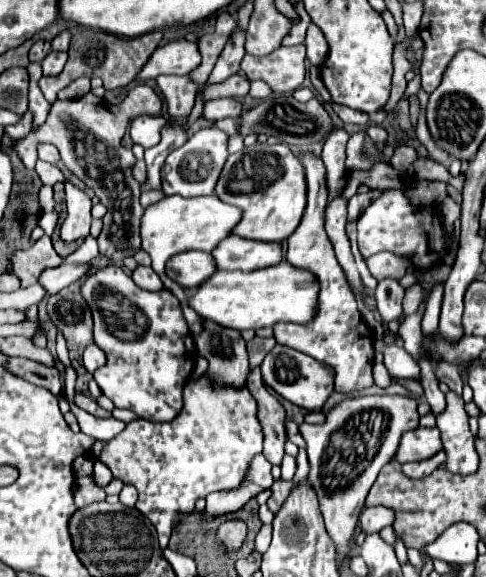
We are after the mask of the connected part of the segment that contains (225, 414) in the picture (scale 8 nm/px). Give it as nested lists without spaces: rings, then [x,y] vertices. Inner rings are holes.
[[[210,374],[200,376],[198,380],[190,380],[184,386],[184,408],[172,422],[156,424],[148,420],[132,420],[126,424],[126,428],[106,442],[104,452],[98,460],[102,460],[114,474],[114,478],[120,478],[124,484],[132,484],[138,488],[140,496],[136,502],[136,508],[150,518],[150,522],[158,530],[160,546],[162,550],[168,546],[172,526],[182,520],[182,514],[188,514],[194,510],[194,502],[198,498],[204,498],[210,492],[216,490],[228,490],[242,486],[250,462],[256,454],[262,452],[262,426],[256,416],[258,402],[252,398],[246,386],[234,388],[234,386],[214,386],[214,380]]]

